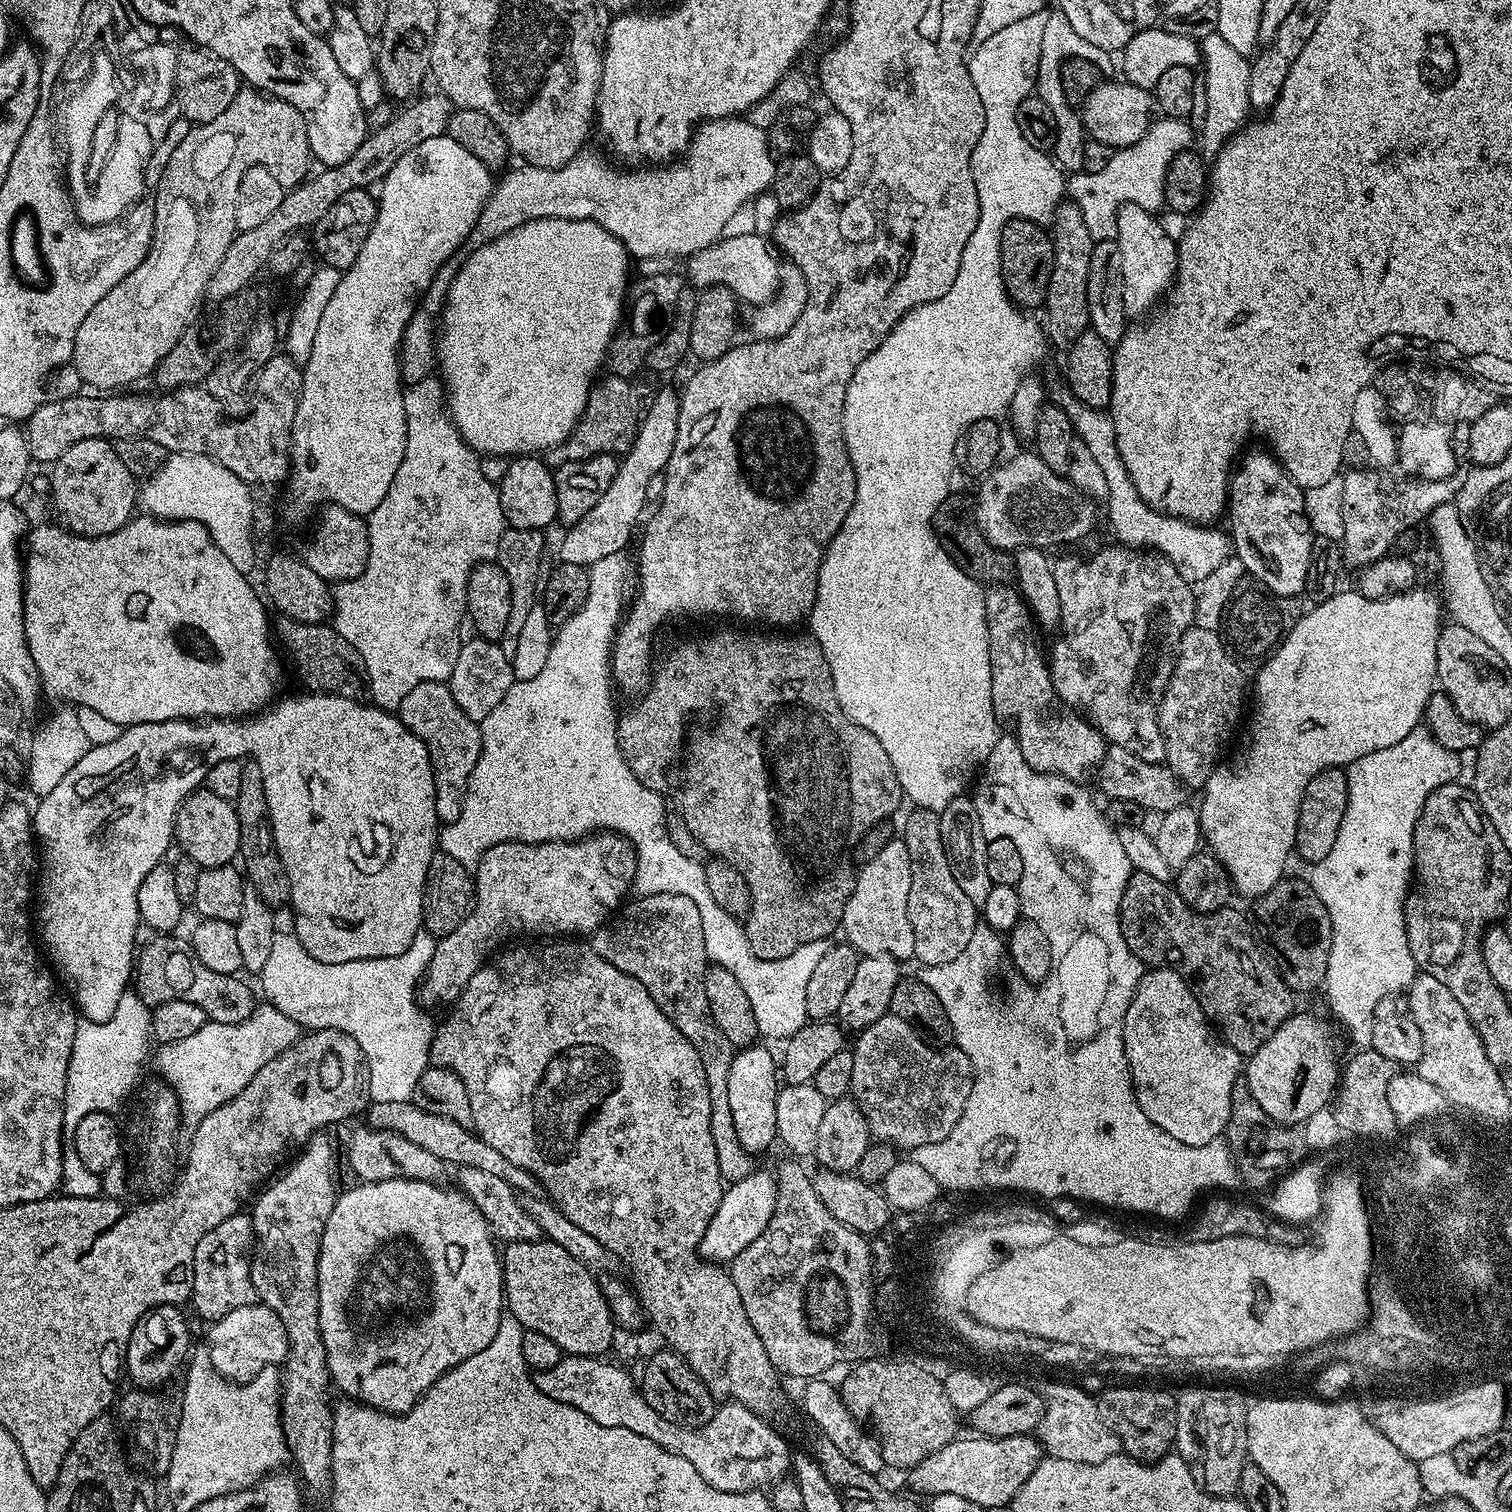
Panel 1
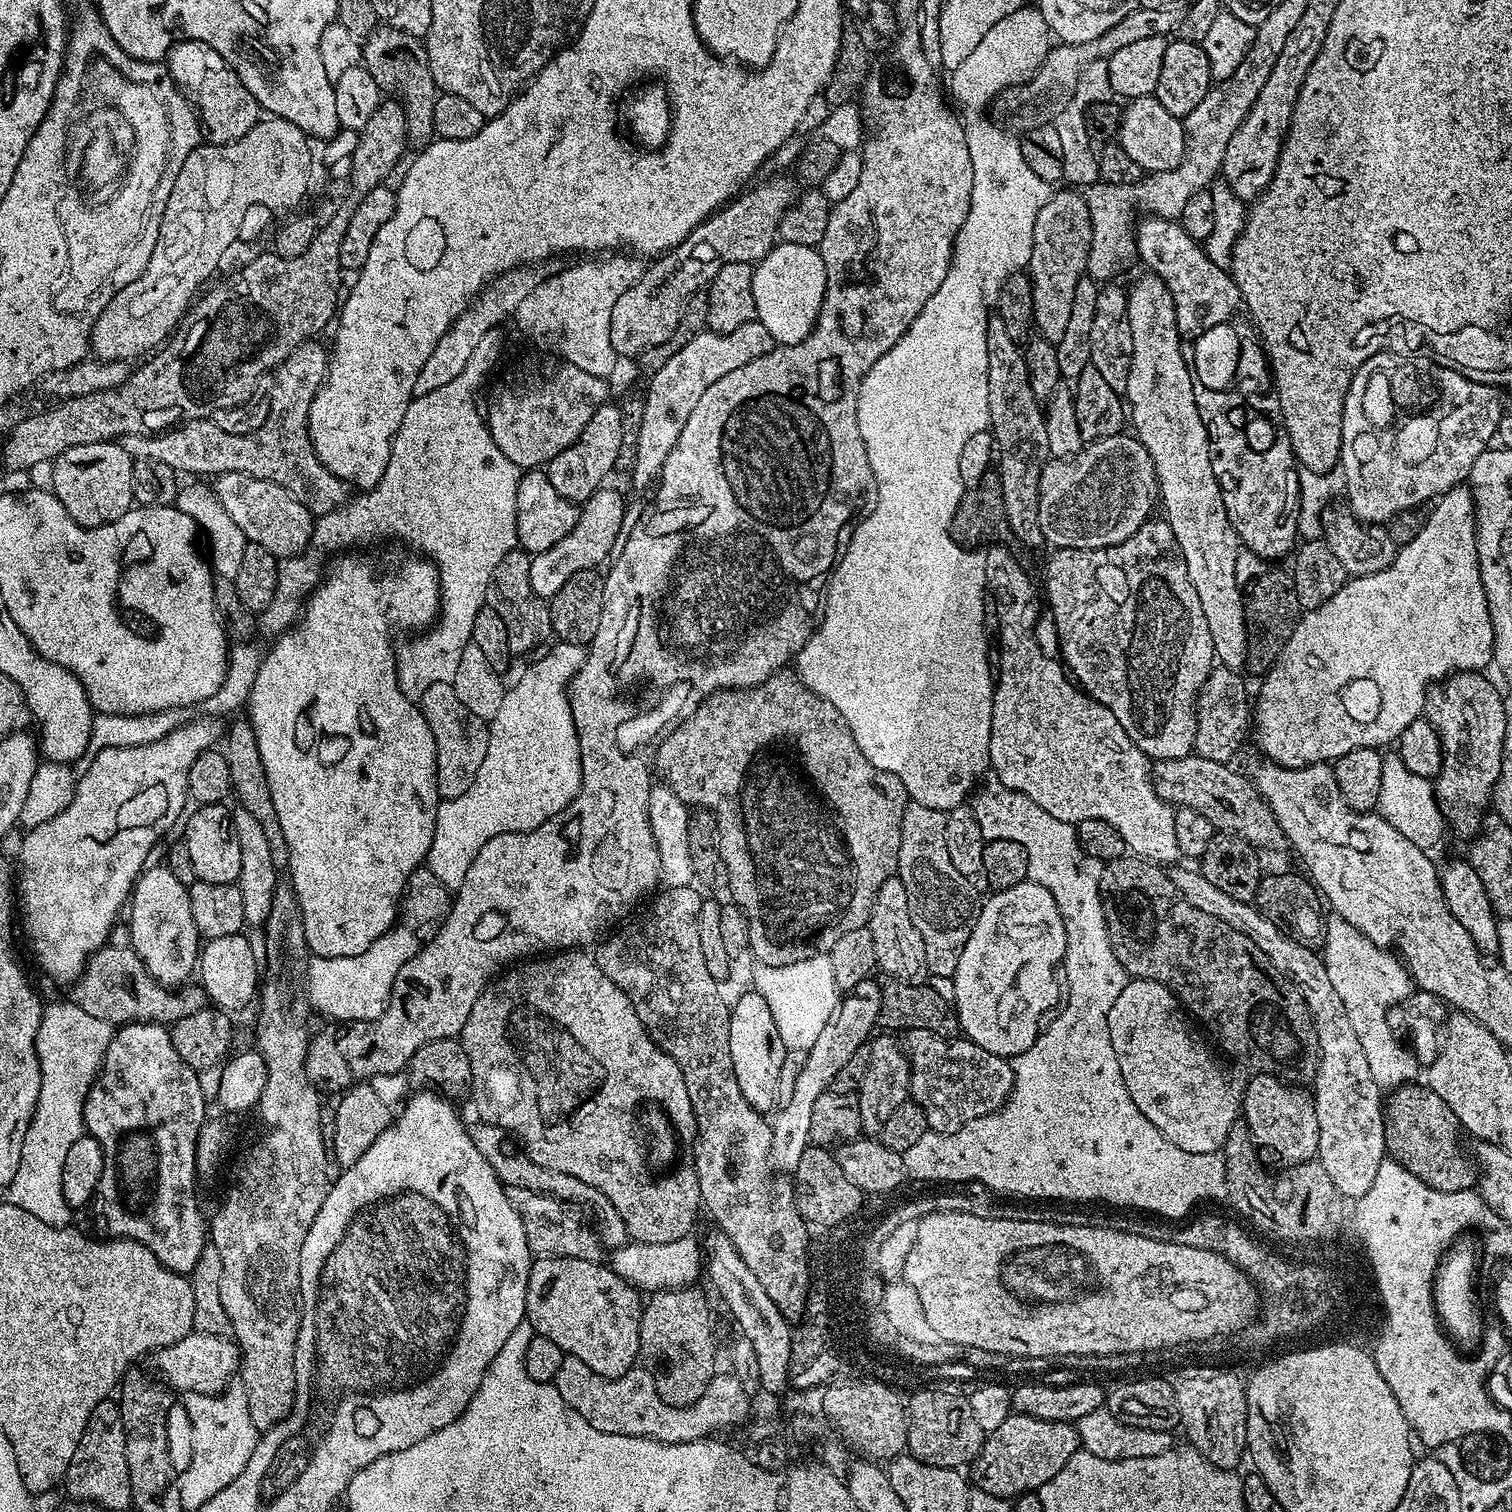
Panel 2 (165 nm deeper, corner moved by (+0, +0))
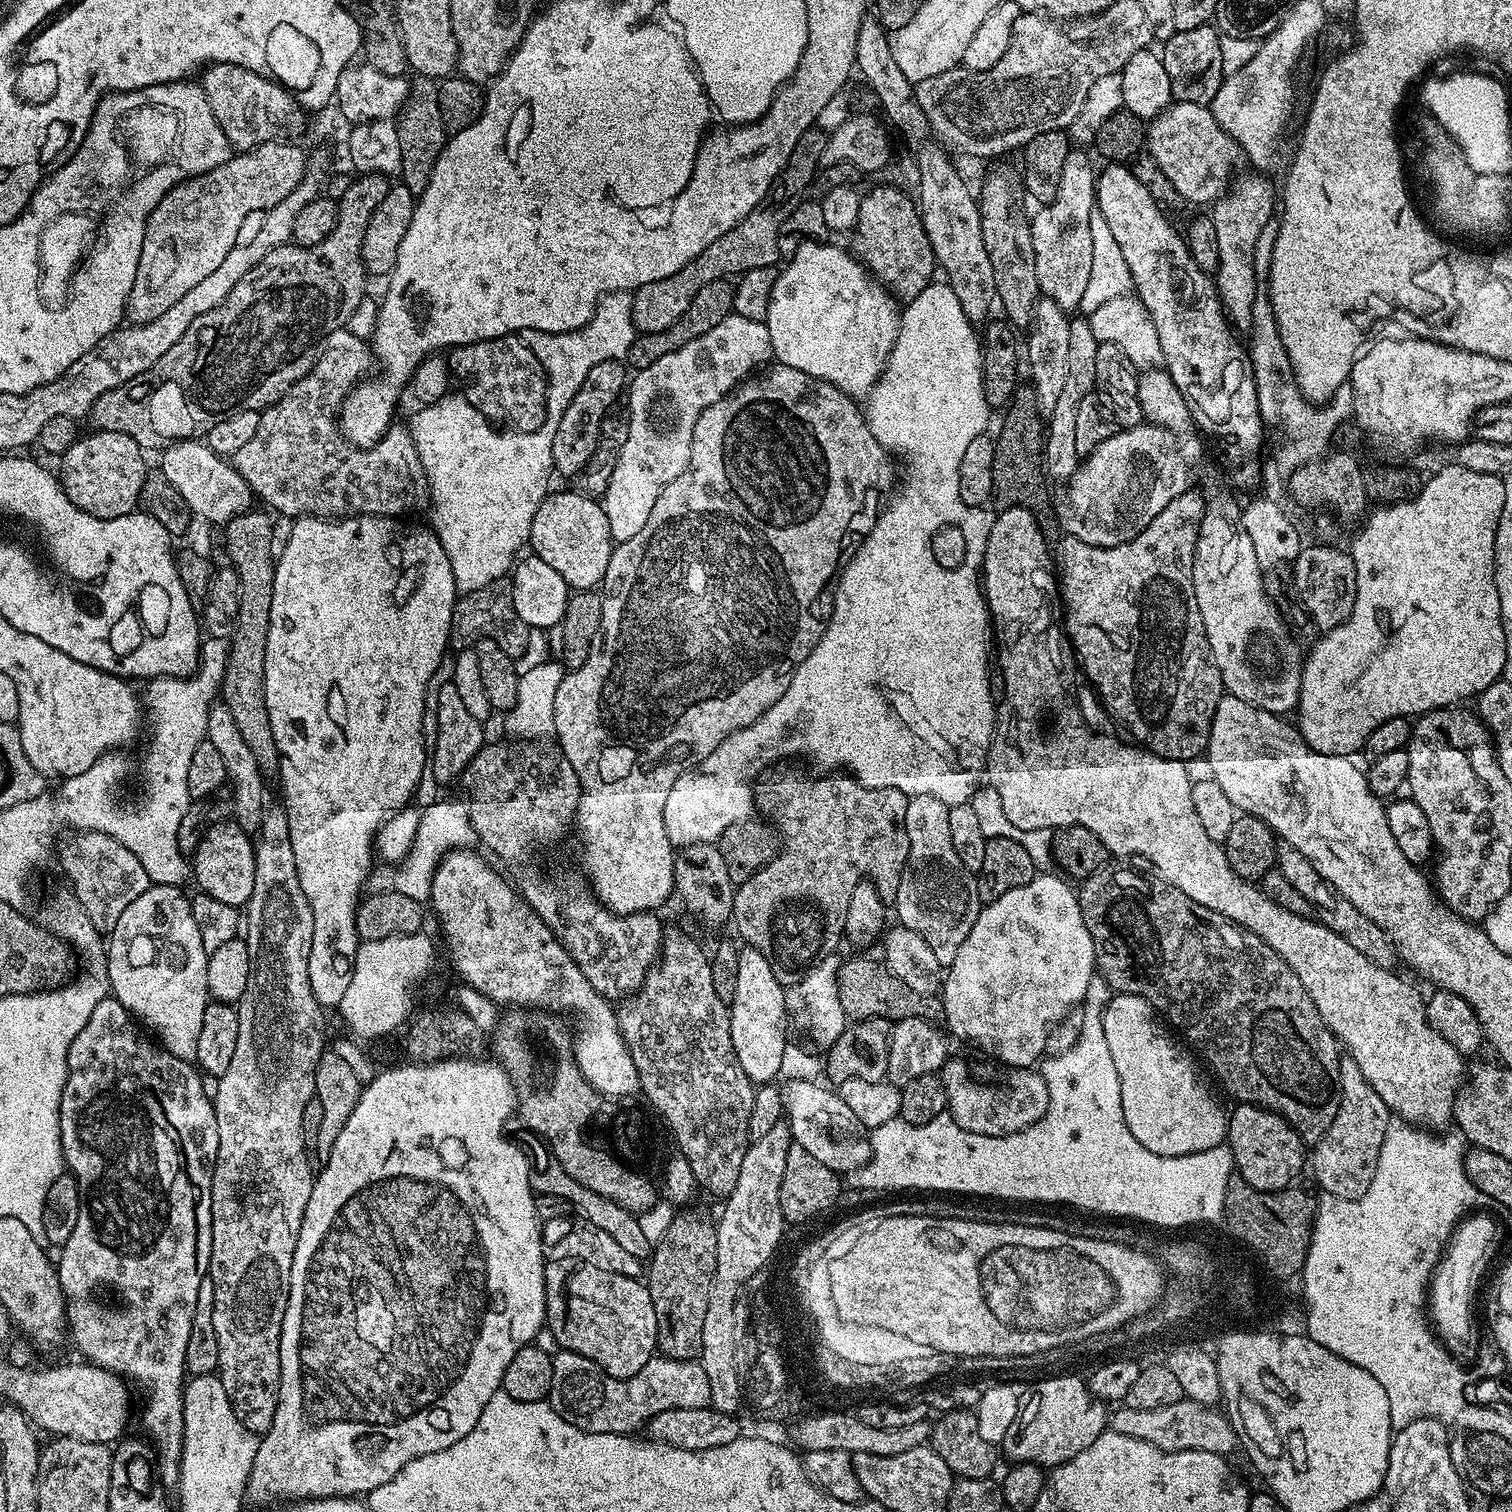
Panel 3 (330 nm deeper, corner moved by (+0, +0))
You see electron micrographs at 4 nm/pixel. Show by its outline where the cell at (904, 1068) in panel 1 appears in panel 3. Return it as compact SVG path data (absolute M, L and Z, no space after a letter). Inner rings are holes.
M949 1058L938 1073L948 1099L947 1115L951 1116L954 1122L958 1122L962 1130L987 1136L1009 1136L1041 1120L1050 1102L1043 1071L1013 1068L1007 1074L1008 1088L999 1088L996 1084L979 1084L972 1077L966 1061Z

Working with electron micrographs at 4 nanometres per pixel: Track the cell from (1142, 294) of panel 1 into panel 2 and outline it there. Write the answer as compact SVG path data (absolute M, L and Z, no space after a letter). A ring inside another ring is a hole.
M1144 274L1133 288L1127 289L1127 293L1128 325L1134 350L1130 362L1130 378L1126 381L1123 395L1130 409L1130 428L1136 439L1142 442L1142 446L1146 446L1154 462L1158 500L1161 505L1164 503L1162 516L1168 521L1170 530L1174 530L1174 538L1182 550L1182 558L1190 574L1190 582L1194 582L1194 590L1198 590L1198 602L1202 602L1202 614L1206 614L1206 622L1210 626L1210 638L1214 642L1216 660L1225 668L1240 670L1245 667L1248 659L1248 639L1244 629L1244 594L1242 585L1236 580L1235 572L1235 559L1238 558L1242 545L1226 514L1224 493L1218 486L1210 462L1208 426L1198 414L1192 375L1180 349L1172 295L1169 294L1162 278L1155 274Z

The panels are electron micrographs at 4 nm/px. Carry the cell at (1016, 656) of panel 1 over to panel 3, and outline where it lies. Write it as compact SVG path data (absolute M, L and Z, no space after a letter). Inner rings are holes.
M1008 506L1000 510L1000 513L997 511L990 526L990 538L986 538L986 550L984 551L984 563L982 565L982 591L988 606L990 624L994 629L994 644L995 647L996 644L1000 647L1000 668L1004 671L1004 701L999 701L996 710L996 732L992 736L992 744L988 747L986 780L987 783L988 780L992 783L990 785L991 791L1000 800L1000 811L1003 819L1009 820L1011 824L1018 826L1018 830L1023 832L1026 830L1055 830L1066 826L1086 826L1086 830L1090 830L1090 834L1094 834L1094 838L1098 838L1098 842L1102 842L1102 846L1106 846L1106 850L1113 857L1141 856L1142 859L1149 860L1156 867L1155 875L1159 879L1166 881L1166 883L1178 890L1182 890L1182 894L1186 894L1186 898L1194 898L1194 902L1198 902L1202 906L1222 914L1226 919L1232 921L1233 924L1239 924L1241 928L1247 930L1251 935L1256 936L1262 942L1266 942L1266 946L1270 946L1270 950L1277 952L1286 961L1290 966L1290 970L1294 970L1294 974L1298 974L1298 982L1302 982L1306 994L1310 994L1310 998L1314 1002L1314 1006L1318 1010L1324 1025L1342 1045L1343 1051L1352 1057L1353 1062L1358 1066L1358 1070L1362 1072L1362 1078L1366 1078L1366 1082L1374 1088L1374 1094L1378 1094L1378 1098L1382 1098L1382 1102L1386 1102L1388 1109L1395 1115L1396 1112L1400 1115L1397 1117L1403 1123L1419 1126L1424 1130L1447 1129L1453 1123L1456 1098L1466 1080L1466 1068L1464 1072L1465 1057L1458 1050L1454 1050L1454 1046L1450 1046L1450 1042L1446 1042L1446 1038L1442 1038L1442 1034L1438 1034L1438 1030L1434 1030L1430 1026L1426 1000L1423 995L1420 997L1419 990L1410 981L1403 980L1400 976L1395 976L1395 971L1392 968L1378 966L1374 962L1370 962L1370 958L1366 958L1366 954L1358 954L1358 950L1354 950L1354 946L1350 946L1350 942L1346 942L1346 938L1334 934L1334 930L1330 930L1326 925L1317 922L1315 919L1299 916L1282 906L1278 906L1272 901L1271 896L1264 891L1263 887L1257 886L1251 880L1242 879L1238 874L1234 874L1234 870L1230 870L1230 862L1226 862L1224 845L1214 842L1214 838L1207 837L1206 830L1203 829L1202 822L1199 821L1198 814L1194 811L1194 798L1192 797L1194 776L1188 773L1189 765L1185 761L1156 756L1153 752L1147 751L1143 747L1133 746L1131 743L1128 743L1129 745L1123 744L1122 741L1115 740L1112 736L1103 736L1100 732L1091 732L1084 725L1084 716L1080 713L1079 706L1072 704L1072 696L1068 693L1068 668L1064 665L1066 632L1062 627L1062 604L1057 596L1058 576L1054 571L1054 556L1053 553L1052 556L1048 553L1048 544L1044 541L1044 532L1040 529L1040 524L1036 521L1035 515L1037 516L1037 513L1028 506Z

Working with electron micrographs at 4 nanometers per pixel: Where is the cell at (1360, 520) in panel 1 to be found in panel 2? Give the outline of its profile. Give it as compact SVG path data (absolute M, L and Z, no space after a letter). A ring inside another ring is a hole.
M1445 371L1441 381L1443 399L1433 416L1408 420L1407 424L1379 428L1374 426L1361 411L1361 379L1356 380L1351 393L1346 394L1342 406L1342 438L1340 439L1339 469L1342 473L1342 488L1348 492L1348 504L1353 516L1366 524L1387 525L1394 514L1407 508L1418 508L1435 501L1454 487L1463 485L1471 477L1478 454L1487 452L1496 440L1496 428L1502 415L1502 396L1491 384L1468 383L1460 376Z

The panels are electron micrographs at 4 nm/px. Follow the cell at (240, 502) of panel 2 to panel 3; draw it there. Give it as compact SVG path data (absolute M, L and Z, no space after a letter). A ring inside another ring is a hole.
M177 440L169 443L160 460L159 475L165 476L186 498L186 506L192 508L193 517L209 520L212 524L227 525L238 514L249 511L253 507L254 493L248 484L238 474L238 470L232 467L225 457L217 456L214 450L210 450L207 443L195 440Z

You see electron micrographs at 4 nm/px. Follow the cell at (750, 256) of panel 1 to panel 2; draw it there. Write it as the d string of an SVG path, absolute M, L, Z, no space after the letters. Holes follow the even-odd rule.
M777 243L752 269L756 319L772 336L777 345L797 344L812 333L826 294L826 266L819 251L810 246Z

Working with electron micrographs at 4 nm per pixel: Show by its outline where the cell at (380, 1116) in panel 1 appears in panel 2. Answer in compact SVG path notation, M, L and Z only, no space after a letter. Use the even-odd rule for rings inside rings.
M476 1122L476 1125L471 1125L470 1135L478 1154L482 1154L482 1158L486 1158L486 1162L492 1167L501 1184L508 1188L534 1190L538 1194L546 1194L577 1206L583 1206L589 1213L591 1213L590 1211L596 1212L594 1227L605 1249L615 1250L621 1245L629 1243L630 1237L626 1230L626 1224L622 1222L622 1216L614 1210L614 1206L610 1202L610 1198L606 1198L606 1194L602 1194L594 1186L582 1182L582 1178L574 1178L574 1174L566 1174L558 1170L550 1170L546 1166L538 1166L538 1162L534 1162L524 1151L518 1150L517 1145L511 1139L506 1138L503 1128L495 1128L492 1124Z

